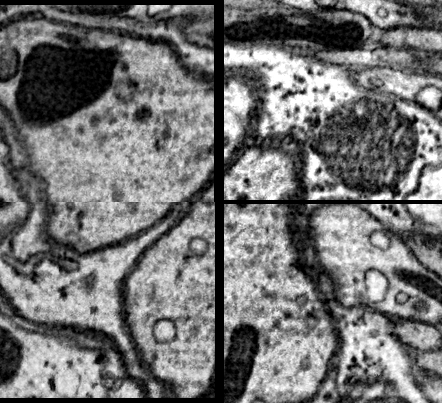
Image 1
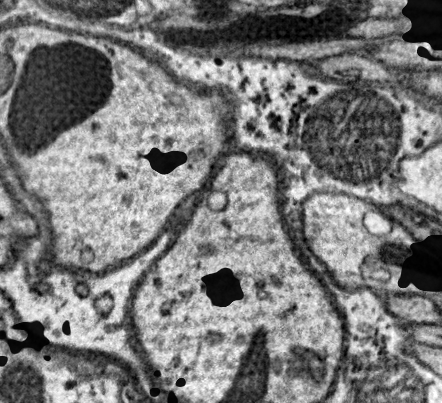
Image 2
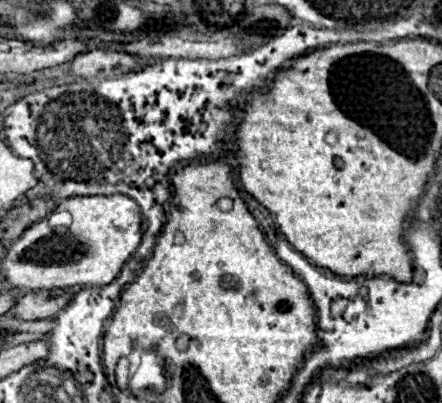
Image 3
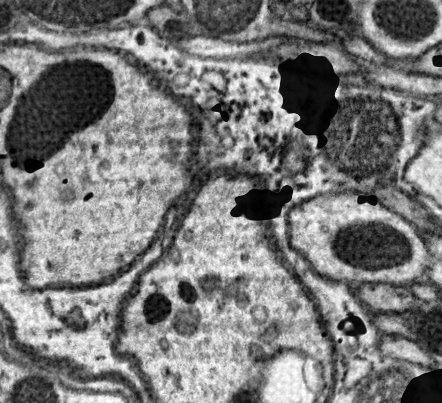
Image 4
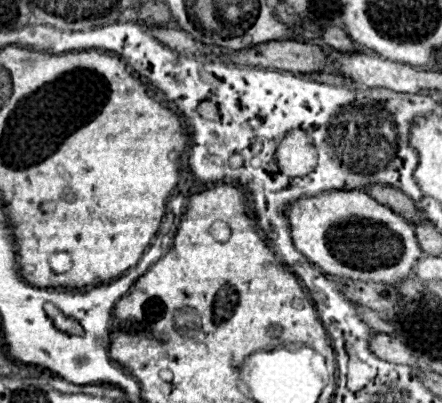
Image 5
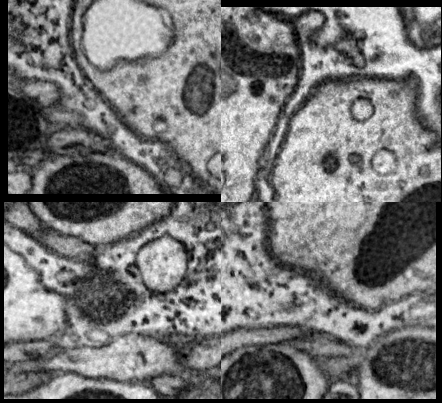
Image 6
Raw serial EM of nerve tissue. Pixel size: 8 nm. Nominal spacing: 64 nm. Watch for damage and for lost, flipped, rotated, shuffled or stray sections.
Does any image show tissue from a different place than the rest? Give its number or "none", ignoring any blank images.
none

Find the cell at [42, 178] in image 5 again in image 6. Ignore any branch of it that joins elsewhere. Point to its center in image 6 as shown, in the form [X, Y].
[354, 149]

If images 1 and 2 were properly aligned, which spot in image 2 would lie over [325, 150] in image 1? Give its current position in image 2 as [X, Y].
[310, 145]

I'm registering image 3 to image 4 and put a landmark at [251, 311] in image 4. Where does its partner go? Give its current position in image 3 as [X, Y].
[186, 307]

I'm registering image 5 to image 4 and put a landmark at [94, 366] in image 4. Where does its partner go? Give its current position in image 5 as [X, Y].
[90, 368]

